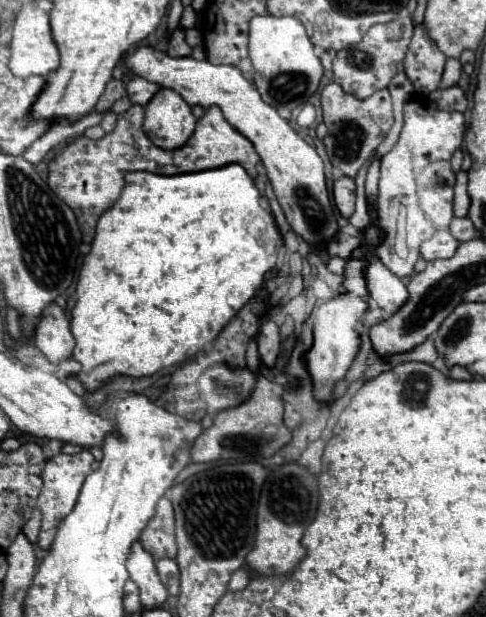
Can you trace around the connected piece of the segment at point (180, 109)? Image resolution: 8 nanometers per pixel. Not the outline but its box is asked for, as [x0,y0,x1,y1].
[144,88,196,148]

